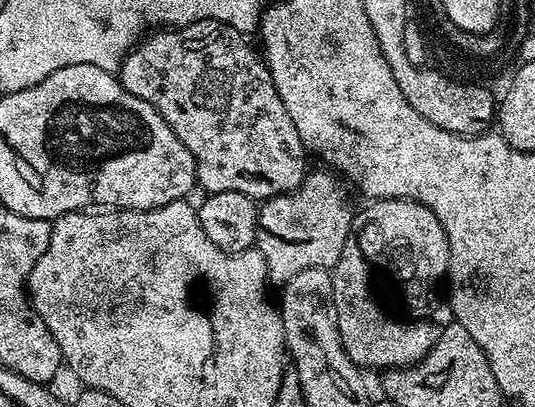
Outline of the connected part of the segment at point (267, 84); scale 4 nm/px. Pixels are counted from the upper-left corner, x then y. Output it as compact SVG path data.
M212 18L197 20L182 28L159 28L148 33L142 41L132 46L123 63L119 65L117 77L125 89L133 92L133 96L153 104L153 108L157 108L157 112L165 120L165 124L169 124L169 128L173 128L173 132L185 144L185 148L189 148L195 161L195 181L200 187L204 186L207 194L241 192L256 200L266 200L278 194L289 194L299 189L299 185L303 183L309 173L308 155L305 153L301 136L297 136L297 128L293 128L293 120L289 120L289 112L285 112L285 104L281 104L281 96L273 84L271 73L267 70L262 57L257 53L256 47L254 50L247 41L248 39L237 28L233 28L229 24L221 24Z

